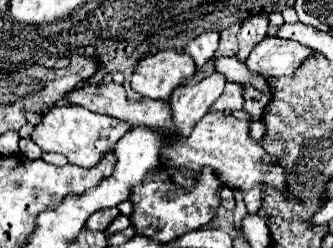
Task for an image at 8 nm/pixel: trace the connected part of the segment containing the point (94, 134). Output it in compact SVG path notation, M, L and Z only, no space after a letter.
M55 106L43 114L43 122L35 126L31 138L43 152L59 152L67 156L69 164L93 168L93 164L99 164L107 152L113 152L115 144L121 140L121 136L125 136L129 128L131 126L127 126L123 120L91 112L83 106Z

